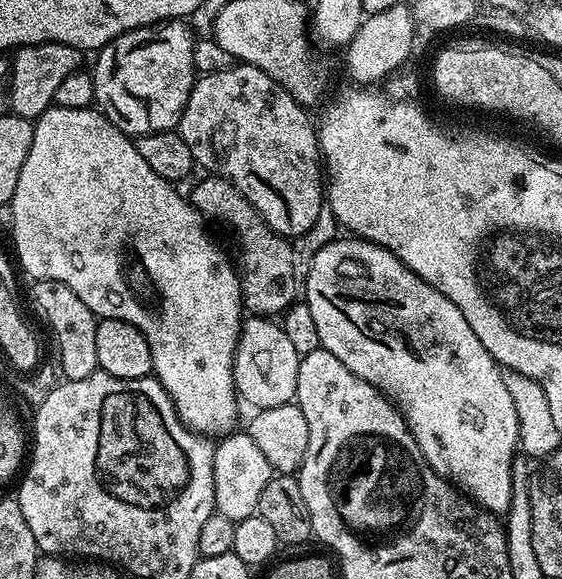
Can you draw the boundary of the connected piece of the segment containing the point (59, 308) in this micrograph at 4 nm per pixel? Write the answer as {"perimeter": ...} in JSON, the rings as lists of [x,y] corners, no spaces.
{"perimeter":[[[34,281],[30,293],[34,296],[34,309],[46,320],[54,341],[58,344],[58,365],[62,368],[62,377],[67,381],[88,379],[88,375],[99,372],[96,359],[96,327],[99,318],[89,307],[64,283],[55,281]]]}

